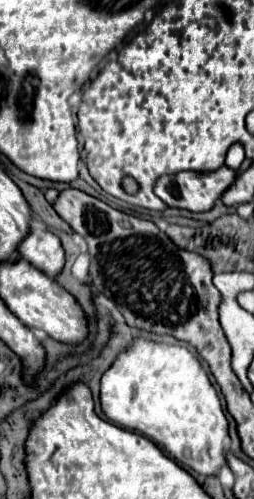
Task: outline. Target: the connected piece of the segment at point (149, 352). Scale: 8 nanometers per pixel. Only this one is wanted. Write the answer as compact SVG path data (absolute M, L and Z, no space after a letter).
M133 339L103 373L99 401L111 423L159 441L177 463L201 475L215 475L225 465L227 417L199 359L185 347Z

